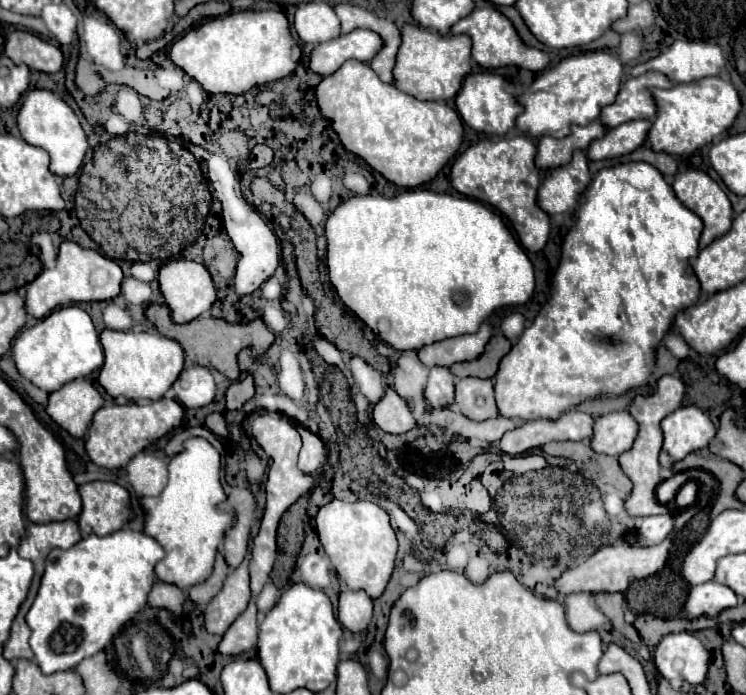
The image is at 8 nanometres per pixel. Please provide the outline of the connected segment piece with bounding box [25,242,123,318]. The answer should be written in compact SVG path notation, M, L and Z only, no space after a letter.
M63 242L57 258L57 266L43 270L33 282L27 284L27 312L35 318L45 318L57 306L67 306L69 302L91 302L91 300L109 300L121 292L123 270L111 258L95 250L85 250L75 242Z

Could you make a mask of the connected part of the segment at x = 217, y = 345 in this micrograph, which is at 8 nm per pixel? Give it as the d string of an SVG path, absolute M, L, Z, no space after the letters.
M151 304L147 308L147 318L157 326L157 330L167 336L177 340L185 354L199 366L203 368L213 368L219 370L221 374L225 374L231 380L239 378L239 366L237 366L237 354L243 348L257 348L257 350L265 350L273 344L273 332L265 326L265 322L261 318L255 318L247 324L231 324L227 320L221 318L195 318L191 324L175 324L171 320L171 310L167 306L161 304Z

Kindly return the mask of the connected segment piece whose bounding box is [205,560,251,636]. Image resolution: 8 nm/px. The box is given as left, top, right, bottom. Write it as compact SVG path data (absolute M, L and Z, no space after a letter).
M243 560L235 574L229 574L219 594L205 608L205 628L211 634L223 636L227 628L235 622L239 614L245 612L251 592L249 592L249 560Z

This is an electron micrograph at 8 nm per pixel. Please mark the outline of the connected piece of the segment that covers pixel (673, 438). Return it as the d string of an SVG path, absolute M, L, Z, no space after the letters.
M681 406L677 408L675 412L671 412L669 416L663 418L661 422L661 430L663 430L663 450L661 450L661 456L659 456L659 462L661 462L661 468L665 470L673 470L673 464L683 460L687 454L695 452L695 450L701 450L705 448L713 436L715 436L715 426L709 418L709 414L697 406Z

